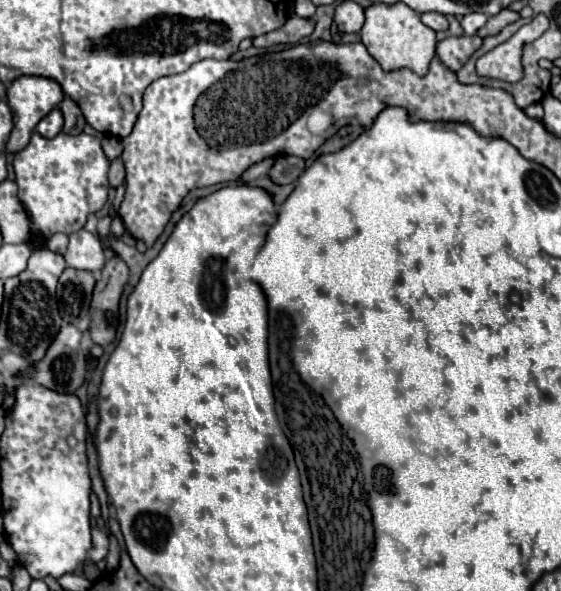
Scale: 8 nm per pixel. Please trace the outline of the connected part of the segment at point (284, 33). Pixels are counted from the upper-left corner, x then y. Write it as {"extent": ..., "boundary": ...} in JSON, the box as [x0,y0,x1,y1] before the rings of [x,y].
{"extent":[254,16,314,48],"boundary":[[[290,16],[288,22],[284,24],[284,28],[254,38],[254,46],[256,48],[268,48],[268,46],[274,46],[274,44],[296,44],[302,38],[310,36],[312,30],[314,30],[314,20],[304,20],[300,16]]]}

